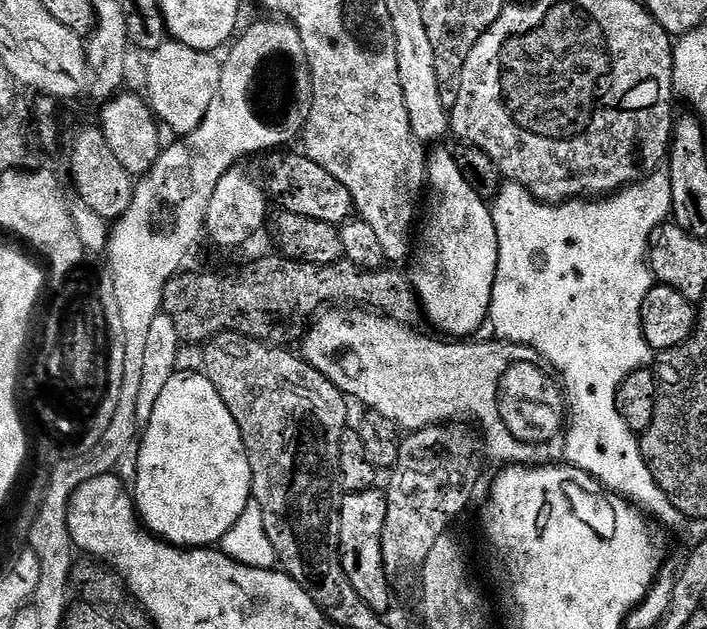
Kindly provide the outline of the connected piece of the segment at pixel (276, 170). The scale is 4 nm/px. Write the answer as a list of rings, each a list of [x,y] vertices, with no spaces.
[[[273,150],[255,156],[245,165],[244,171],[251,180],[264,186],[265,196],[273,205],[278,204],[281,211],[337,226],[347,223],[355,213],[350,190],[304,153],[285,154],[285,151]]]

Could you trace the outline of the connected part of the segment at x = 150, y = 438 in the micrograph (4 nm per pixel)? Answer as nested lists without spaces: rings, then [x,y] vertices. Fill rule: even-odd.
[[[177,370],[170,382],[166,382],[161,397],[154,404],[150,422],[143,425],[134,459],[134,503],[139,519],[153,536],[177,548],[210,548],[219,545],[234,522],[242,518],[242,510],[246,510],[252,500],[250,457],[246,454],[240,427],[238,422],[234,422],[234,414],[230,414],[226,402],[222,402],[214,382],[210,382],[203,371]]]

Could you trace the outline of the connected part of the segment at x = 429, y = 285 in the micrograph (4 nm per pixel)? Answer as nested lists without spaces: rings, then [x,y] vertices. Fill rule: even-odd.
[[[444,146],[433,147],[436,149],[426,156],[426,207],[410,257],[410,283],[426,320],[445,332],[440,334],[448,338],[472,338],[489,319],[498,270],[498,230],[494,230],[489,201],[474,194],[466,178],[462,178],[462,170],[458,170],[455,155],[440,147]]]

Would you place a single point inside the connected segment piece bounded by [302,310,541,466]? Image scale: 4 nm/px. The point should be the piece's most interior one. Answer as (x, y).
(418, 383)

